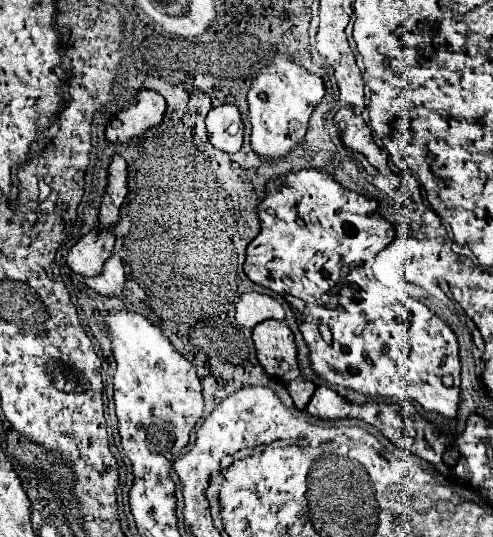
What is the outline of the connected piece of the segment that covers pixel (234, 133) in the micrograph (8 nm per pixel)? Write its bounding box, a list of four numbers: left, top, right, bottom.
[207,104,243,152]

